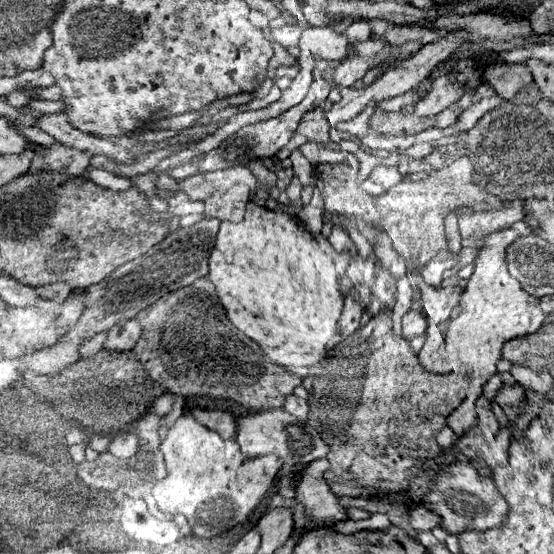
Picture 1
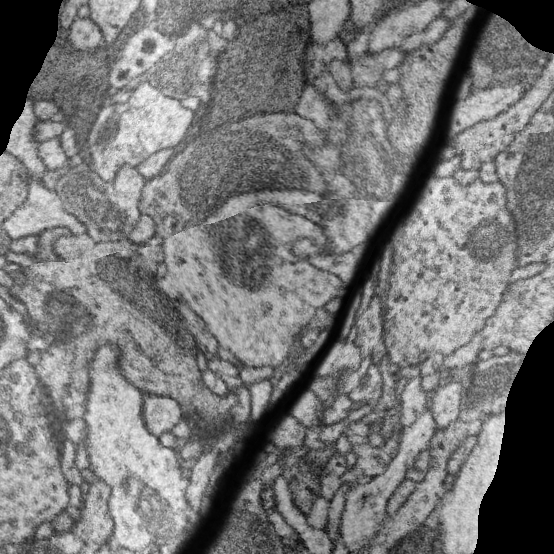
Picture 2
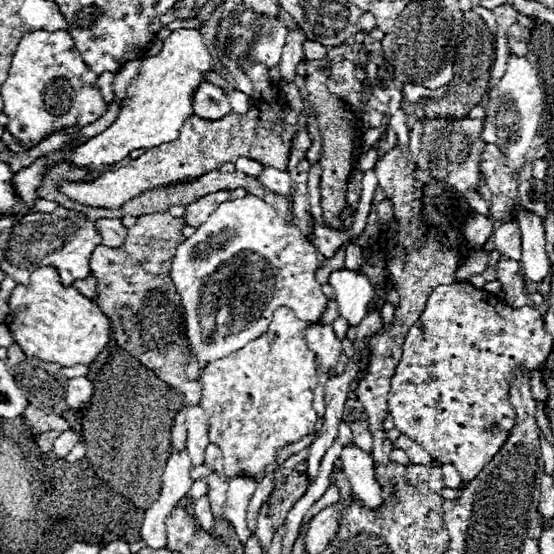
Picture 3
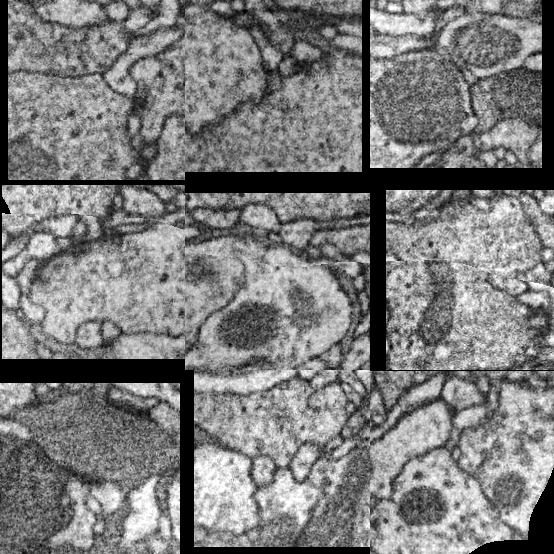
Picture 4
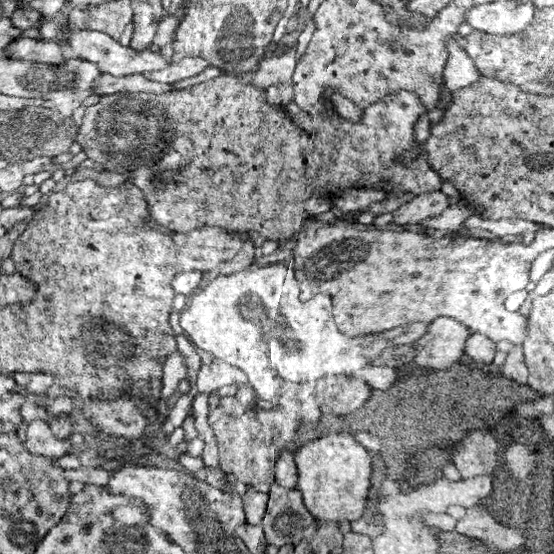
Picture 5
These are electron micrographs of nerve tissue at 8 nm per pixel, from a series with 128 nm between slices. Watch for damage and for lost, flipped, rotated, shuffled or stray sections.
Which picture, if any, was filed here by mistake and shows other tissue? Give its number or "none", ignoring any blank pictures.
none

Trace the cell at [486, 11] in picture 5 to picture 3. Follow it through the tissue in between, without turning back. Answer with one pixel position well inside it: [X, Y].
[553, 549]

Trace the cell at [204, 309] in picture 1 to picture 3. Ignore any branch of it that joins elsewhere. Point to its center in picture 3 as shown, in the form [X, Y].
[137, 277]

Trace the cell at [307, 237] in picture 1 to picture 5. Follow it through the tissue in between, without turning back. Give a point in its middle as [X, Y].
[247, 318]

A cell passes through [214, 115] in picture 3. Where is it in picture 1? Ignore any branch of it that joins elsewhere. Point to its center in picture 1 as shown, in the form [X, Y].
[411, 324]

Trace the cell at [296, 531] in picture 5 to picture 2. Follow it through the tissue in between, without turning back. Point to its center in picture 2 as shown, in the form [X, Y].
[112, 211]

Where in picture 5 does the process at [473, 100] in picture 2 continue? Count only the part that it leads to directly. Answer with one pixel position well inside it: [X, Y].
[415, 212]

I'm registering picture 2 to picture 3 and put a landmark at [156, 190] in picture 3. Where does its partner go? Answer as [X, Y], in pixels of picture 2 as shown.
[126, 295]

